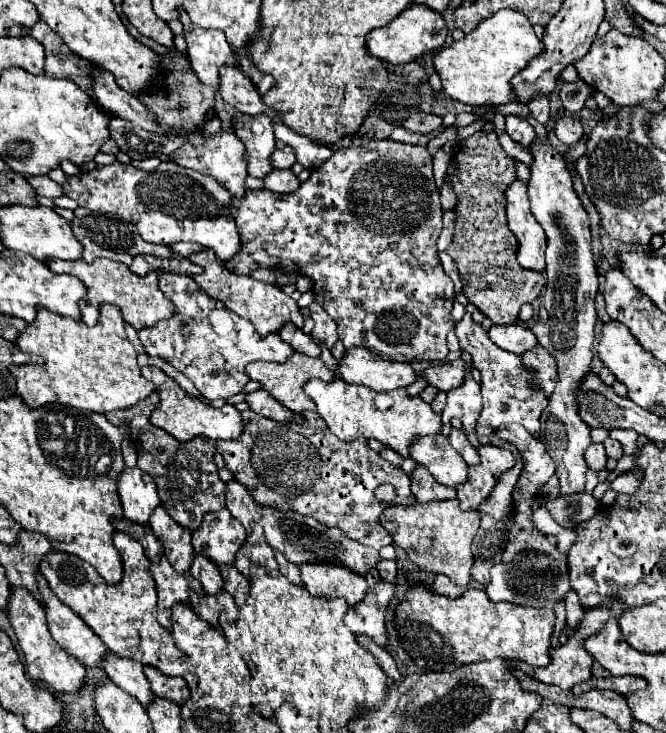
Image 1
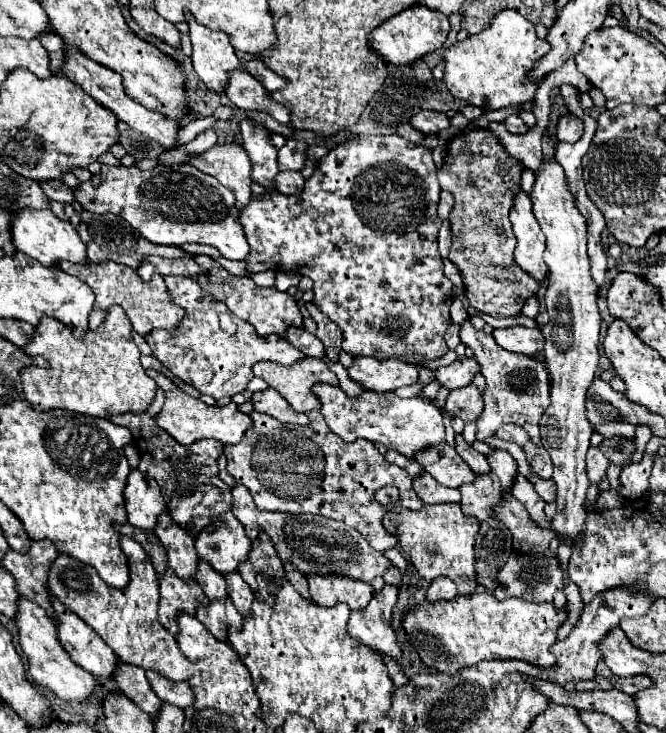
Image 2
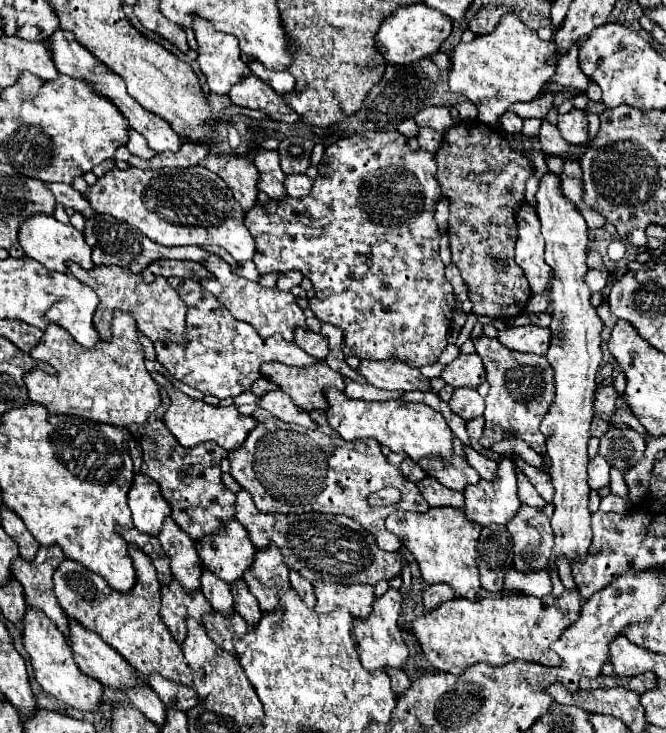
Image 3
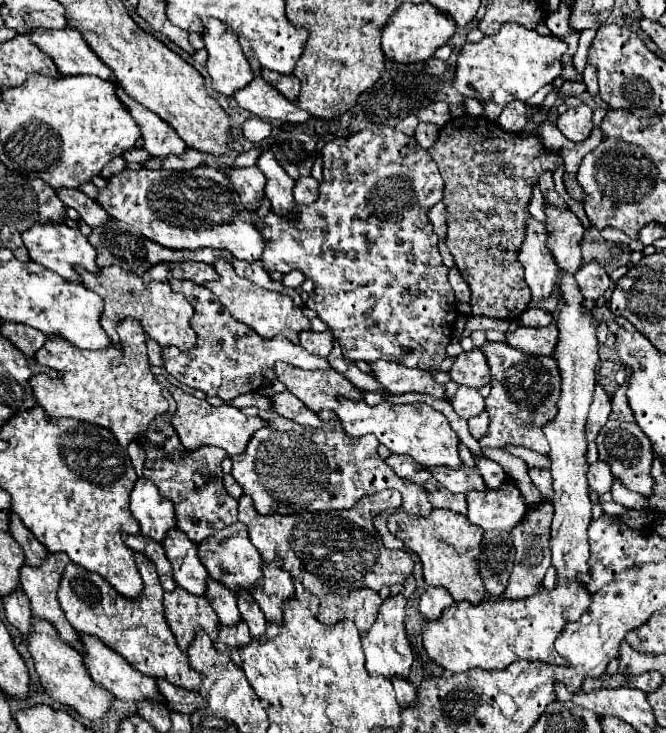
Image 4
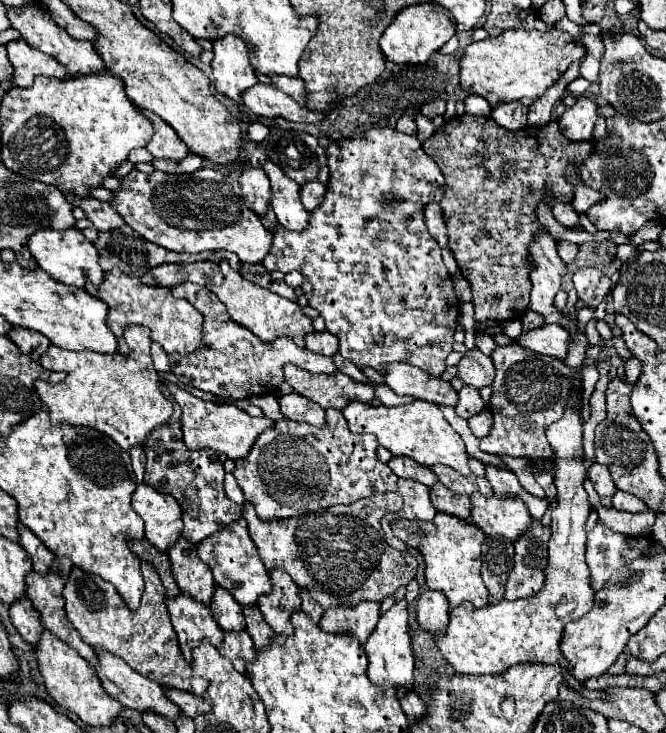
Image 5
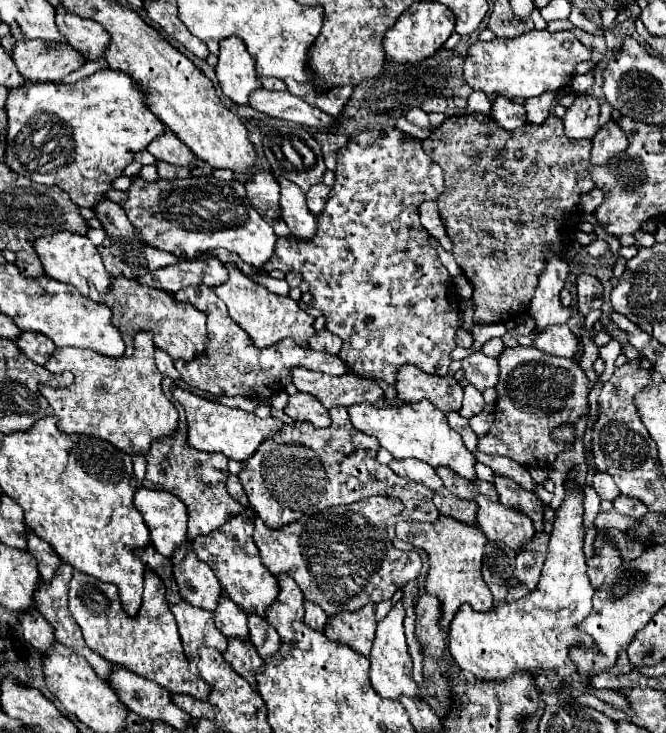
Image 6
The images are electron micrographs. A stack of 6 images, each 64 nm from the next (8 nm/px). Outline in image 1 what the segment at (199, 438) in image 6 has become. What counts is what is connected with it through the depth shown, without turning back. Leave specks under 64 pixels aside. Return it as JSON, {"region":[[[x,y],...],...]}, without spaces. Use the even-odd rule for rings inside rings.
{"region":[[[144,366],[142,368],[142,376],[146,380],[154,382],[154,386],[156,386],[156,390],[160,394],[160,406],[152,412],[150,422],[154,426],[166,430],[168,434],[172,434],[176,440],[188,442],[190,438],[196,438],[196,436],[206,436],[206,438],[214,438],[214,440],[234,440],[234,438],[238,438],[242,434],[244,420],[242,420],[240,412],[232,404],[226,404],[222,408],[208,406],[208,404],[200,402],[198,398],[190,396],[188,392],[184,392],[170,376],[166,376],[158,368]]]}

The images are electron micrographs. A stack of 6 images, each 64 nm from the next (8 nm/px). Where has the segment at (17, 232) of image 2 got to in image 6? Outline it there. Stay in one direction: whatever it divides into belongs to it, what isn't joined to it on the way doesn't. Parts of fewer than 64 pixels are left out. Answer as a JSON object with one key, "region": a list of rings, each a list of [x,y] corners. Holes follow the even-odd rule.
{"region":[[[58,232],[54,236],[38,238],[34,242],[34,248],[36,248],[36,252],[38,252],[40,260],[42,260],[46,276],[76,286],[84,296],[88,296],[90,284],[96,286],[100,296],[106,296],[106,290],[110,290],[112,276],[104,270],[98,248],[86,236],[78,236],[78,234],[70,234],[70,232]]]}

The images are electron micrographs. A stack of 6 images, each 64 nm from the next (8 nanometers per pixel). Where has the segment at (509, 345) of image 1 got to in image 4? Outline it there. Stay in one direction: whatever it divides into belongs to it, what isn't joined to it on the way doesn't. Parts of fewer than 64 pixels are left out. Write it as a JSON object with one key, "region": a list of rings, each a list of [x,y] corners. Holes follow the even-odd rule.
{"region":[[[548,324],[544,328],[524,328],[520,326],[514,334],[506,334],[506,342],[518,350],[538,356],[552,356],[554,346],[558,342],[556,324]]]}

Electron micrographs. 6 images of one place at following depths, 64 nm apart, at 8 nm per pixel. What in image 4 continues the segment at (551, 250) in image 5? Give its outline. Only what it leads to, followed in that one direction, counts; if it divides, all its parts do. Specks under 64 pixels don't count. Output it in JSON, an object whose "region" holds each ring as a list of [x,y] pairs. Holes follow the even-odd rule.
{"region":[[[534,218],[526,220],[526,242],[518,260],[524,266],[524,278],[532,290],[532,300],[542,302],[552,296],[558,284],[558,264],[546,250],[546,226]]]}

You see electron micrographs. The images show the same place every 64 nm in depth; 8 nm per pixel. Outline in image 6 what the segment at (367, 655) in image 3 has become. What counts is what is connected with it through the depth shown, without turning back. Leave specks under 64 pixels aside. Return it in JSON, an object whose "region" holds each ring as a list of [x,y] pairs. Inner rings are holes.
{"region":[[[402,602],[394,604],[394,608],[388,612],[388,616],[378,622],[378,630],[376,630],[376,638],[370,650],[370,682],[372,688],[382,696],[382,698],[390,698],[390,700],[400,700],[400,696],[408,696],[408,698],[416,698],[418,696],[418,688],[416,682],[412,680],[412,658],[408,652],[408,644],[406,644],[406,636],[404,636],[404,616],[406,610],[402,606]]]}

